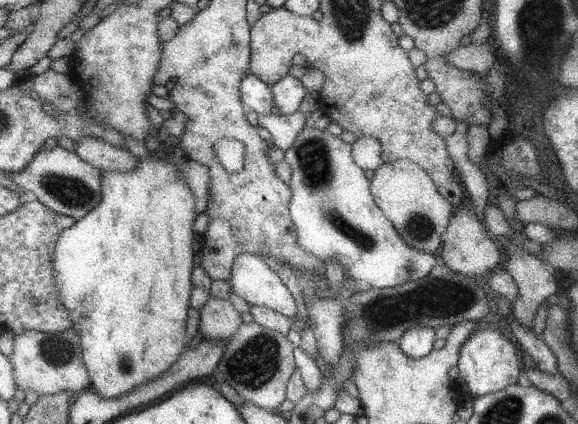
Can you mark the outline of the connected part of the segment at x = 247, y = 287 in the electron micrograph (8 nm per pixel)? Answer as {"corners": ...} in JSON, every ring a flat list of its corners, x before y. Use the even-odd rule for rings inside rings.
{"corners":[[244,252,233,257,228,282,232,292,250,307,266,307,292,319,296,314,296,300,259,256]]}

